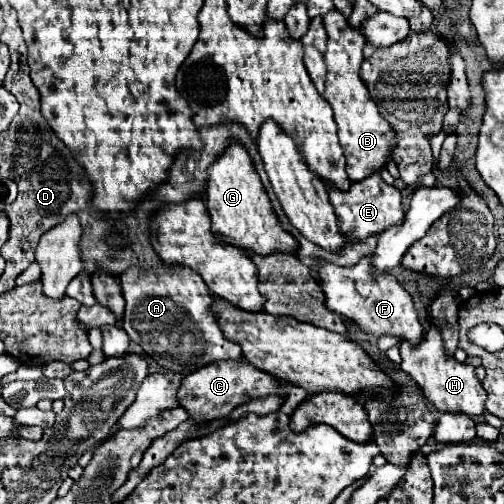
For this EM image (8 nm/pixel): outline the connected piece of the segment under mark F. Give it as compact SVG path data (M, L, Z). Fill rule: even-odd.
M370 256L362 258L352 268L340 268L330 262L318 262L320 264L320 288L326 296L326 306L340 314L346 320L352 320L360 326L362 332L372 336L394 336L400 342L410 342L410 346L416 346L424 338L424 328L418 318L418 312L414 308L412 296L406 292L406 288L390 274L376 274L370 266Z

